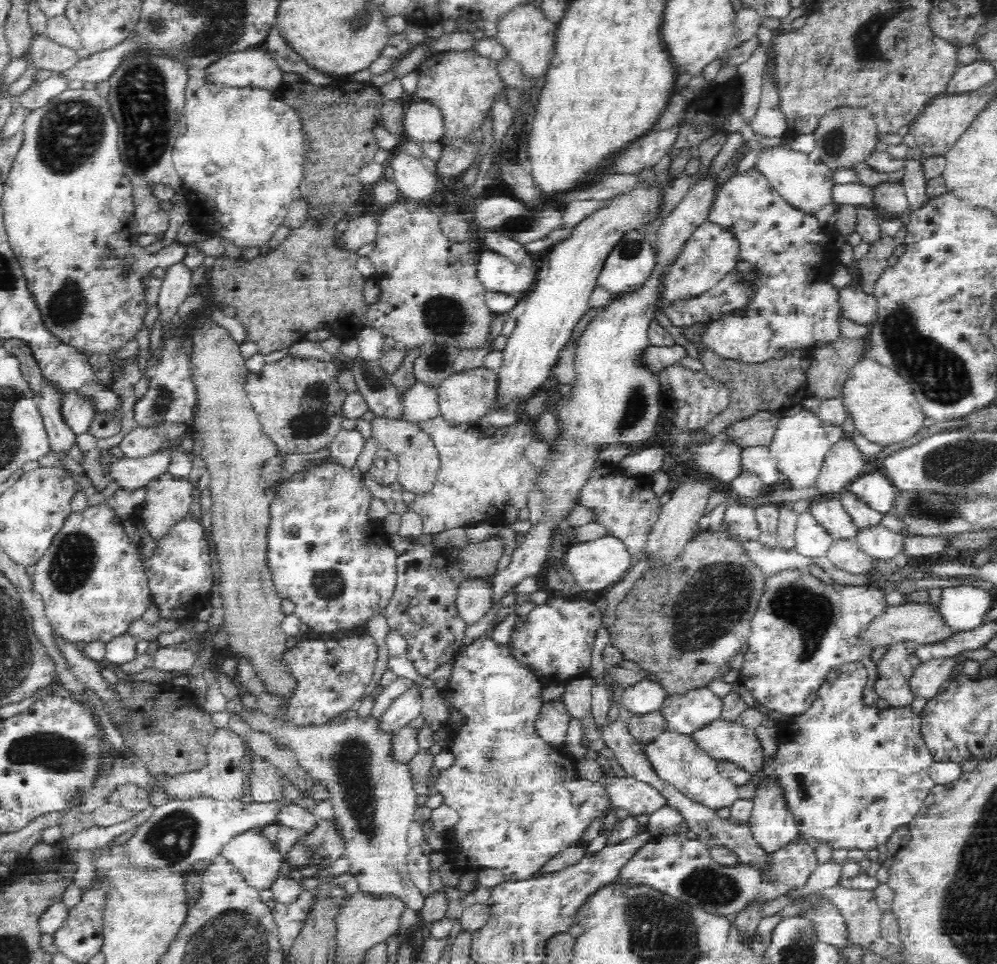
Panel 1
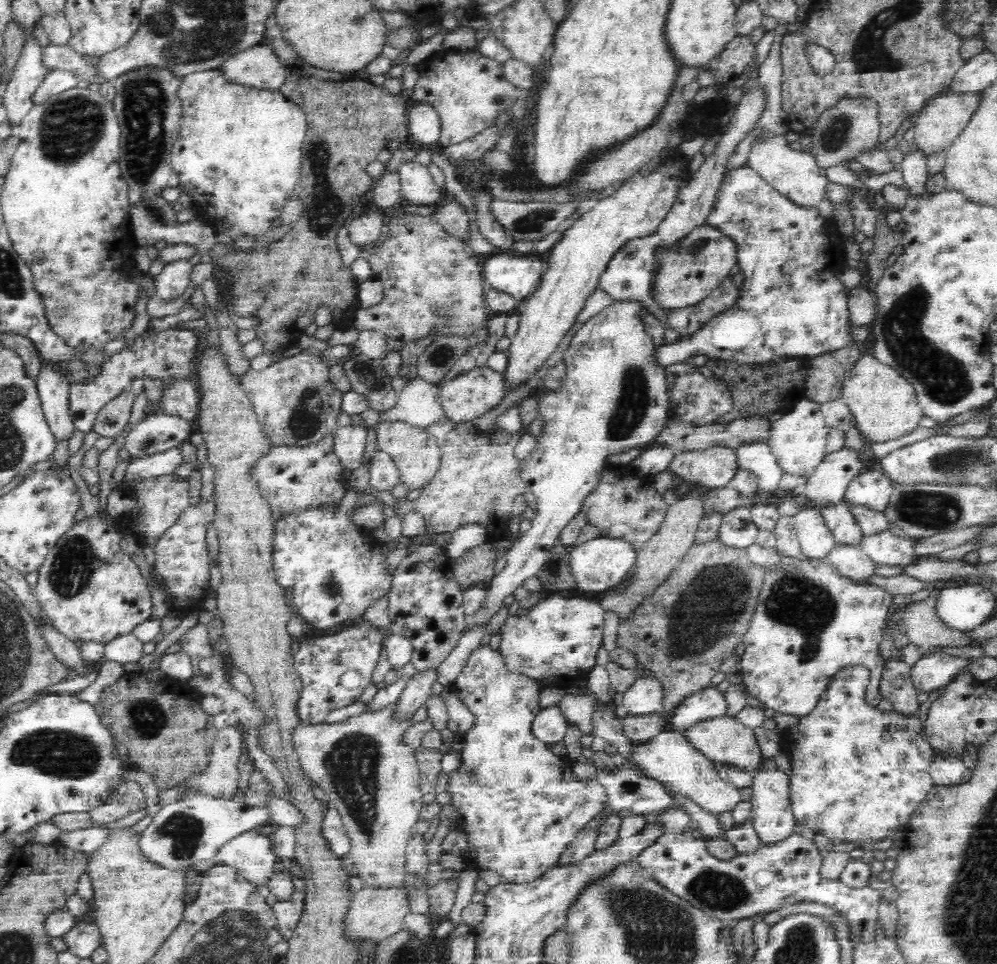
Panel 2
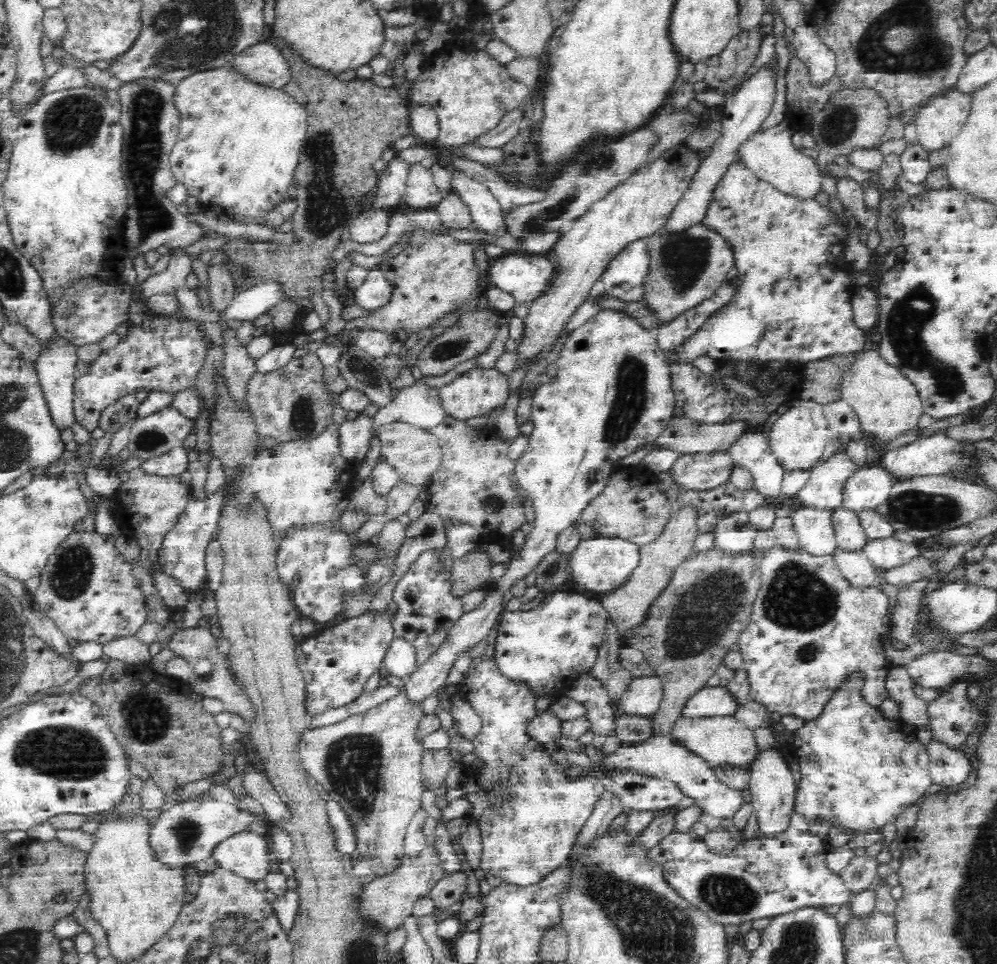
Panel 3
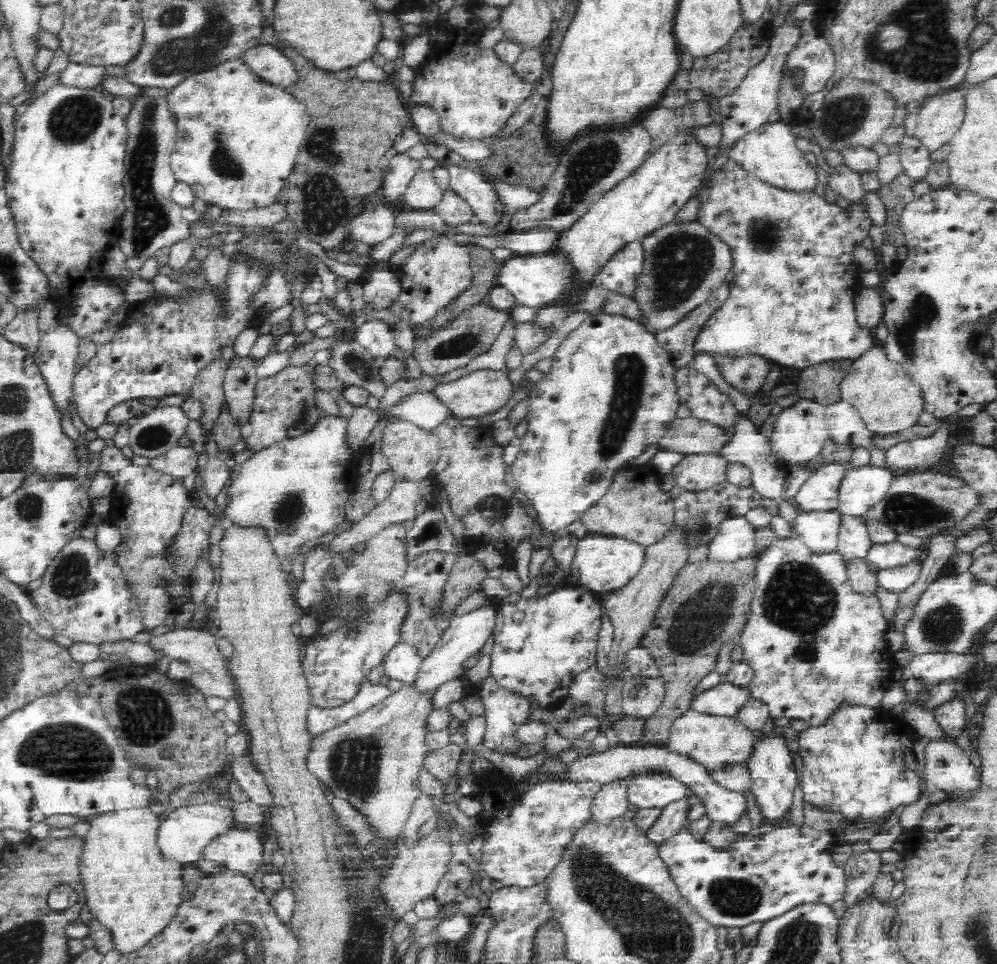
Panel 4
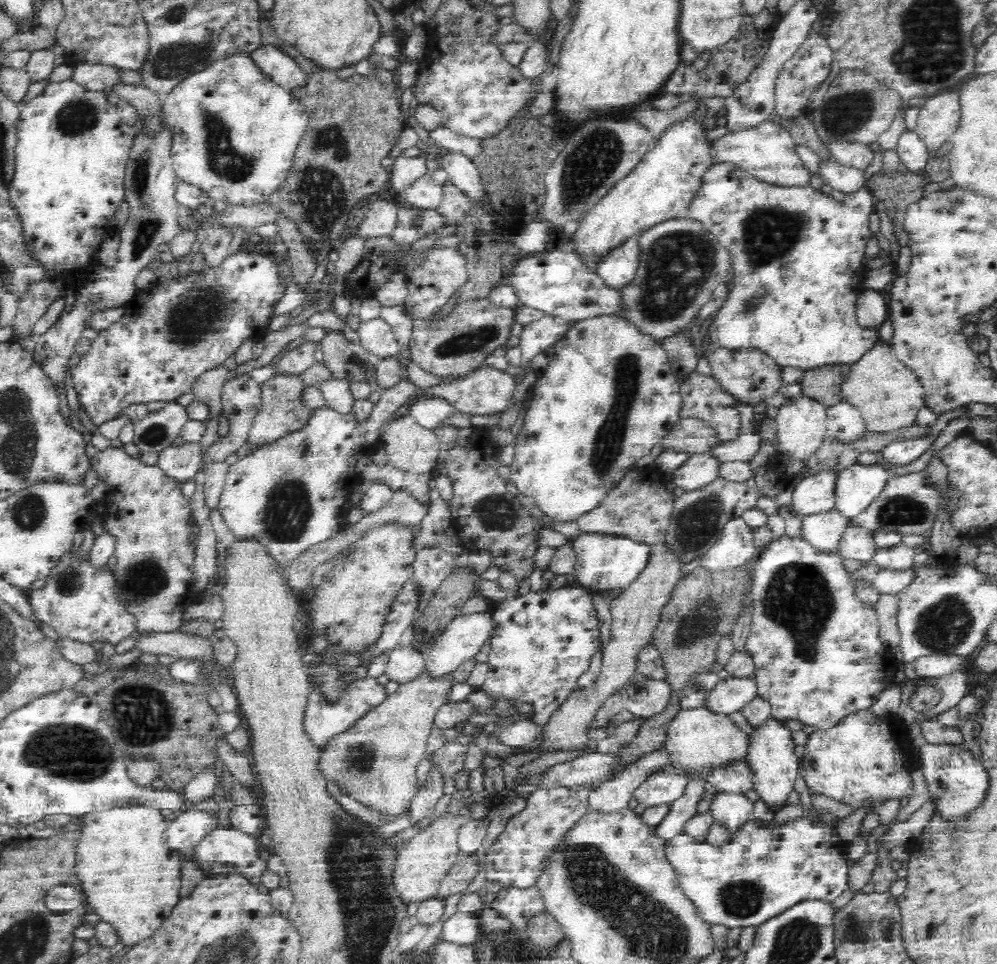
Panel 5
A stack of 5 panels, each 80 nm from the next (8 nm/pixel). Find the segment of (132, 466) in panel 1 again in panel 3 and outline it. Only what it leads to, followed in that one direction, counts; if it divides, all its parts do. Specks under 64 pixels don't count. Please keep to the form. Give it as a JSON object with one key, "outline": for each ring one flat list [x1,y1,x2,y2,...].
{"outline":[[177,446,164,454,154,456,143,461,140,467,148,473,156,476,178,476,188,470,188,448]]}

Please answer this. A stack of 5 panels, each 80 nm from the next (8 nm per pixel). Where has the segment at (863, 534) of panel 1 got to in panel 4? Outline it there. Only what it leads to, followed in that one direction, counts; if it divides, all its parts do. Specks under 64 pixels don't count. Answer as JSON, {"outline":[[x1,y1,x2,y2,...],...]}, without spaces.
{"outline":[[899,541,892,544,872,544,866,562,880,569,894,568,910,564,912,560,917,559,919,553,920,550,907,547]]}

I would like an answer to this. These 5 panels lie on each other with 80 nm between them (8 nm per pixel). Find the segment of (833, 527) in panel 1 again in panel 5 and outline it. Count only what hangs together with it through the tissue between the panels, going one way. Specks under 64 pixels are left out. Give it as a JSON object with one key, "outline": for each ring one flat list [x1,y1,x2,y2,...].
{"outline":[[848,524,836,552,850,562,853,560,856,560,856,562,870,562,876,551,877,546,873,535]]}

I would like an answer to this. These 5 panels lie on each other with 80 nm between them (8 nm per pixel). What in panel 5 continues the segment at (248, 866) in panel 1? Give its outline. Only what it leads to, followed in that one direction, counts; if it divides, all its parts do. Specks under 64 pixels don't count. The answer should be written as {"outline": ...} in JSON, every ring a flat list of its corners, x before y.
{"outline":[[214,827,192,848,192,860,225,862,246,868,258,858,257,838,232,828]]}

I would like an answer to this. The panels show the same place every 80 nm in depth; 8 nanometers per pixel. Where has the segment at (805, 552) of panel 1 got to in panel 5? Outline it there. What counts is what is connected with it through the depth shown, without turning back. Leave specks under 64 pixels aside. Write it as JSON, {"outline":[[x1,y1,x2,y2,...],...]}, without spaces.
{"outline":[[837,509,812,514,802,520,804,540,818,551,834,553,848,524,849,518]]}

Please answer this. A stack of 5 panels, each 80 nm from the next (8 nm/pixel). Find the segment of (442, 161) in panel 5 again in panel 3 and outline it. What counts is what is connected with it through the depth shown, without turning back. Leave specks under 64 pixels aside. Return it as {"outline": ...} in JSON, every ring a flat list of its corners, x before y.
{"outline":[[451,169,451,186,467,204,473,228,488,235,502,236,507,232,505,218,500,203,490,189,474,177,456,169]]}

